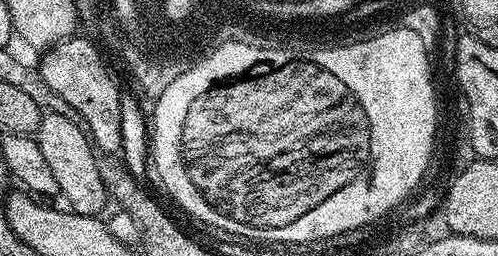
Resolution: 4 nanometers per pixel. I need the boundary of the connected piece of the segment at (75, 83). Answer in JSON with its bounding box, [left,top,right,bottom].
[39,35,121,155]

